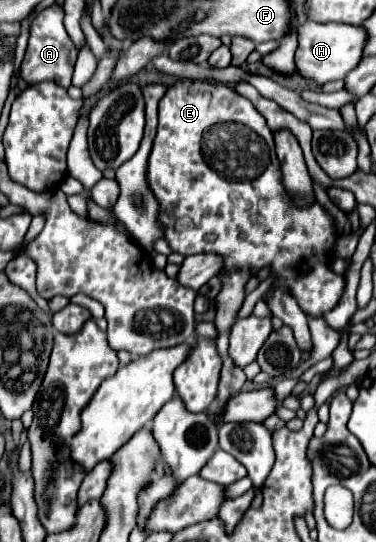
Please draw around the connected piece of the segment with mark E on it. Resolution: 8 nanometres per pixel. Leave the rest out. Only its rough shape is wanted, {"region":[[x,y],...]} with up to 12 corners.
{"region":[[233,86],[159,100],[147,180],[165,240],[271,266],[315,318],[345,280],[333,218],[293,206]]}

